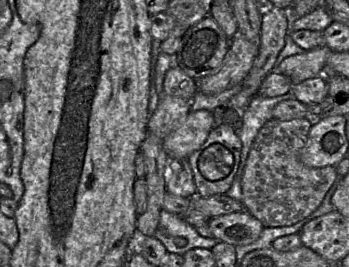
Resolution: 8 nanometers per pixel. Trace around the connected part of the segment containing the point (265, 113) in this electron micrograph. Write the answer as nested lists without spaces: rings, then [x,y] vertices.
[[[292,92],[277,97],[267,98],[256,94],[250,100],[248,106],[241,111],[241,123],[236,129],[237,135],[242,143],[240,154],[240,163],[235,174],[233,183],[226,195],[241,201],[242,188],[241,179],[245,167],[245,163],[251,148],[251,145],[261,127],[271,119],[273,119],[274,107],[284,101],[293,98]]]

